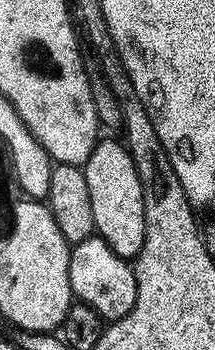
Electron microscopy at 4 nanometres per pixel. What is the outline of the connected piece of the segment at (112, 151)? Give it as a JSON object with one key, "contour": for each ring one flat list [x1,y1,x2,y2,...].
{"contour":[[97,139,90,158,82,166,86,187,90,190,90,207,94,209,96,232,120,256,134,258,144,241,144,199,134,158,119,139]]}

